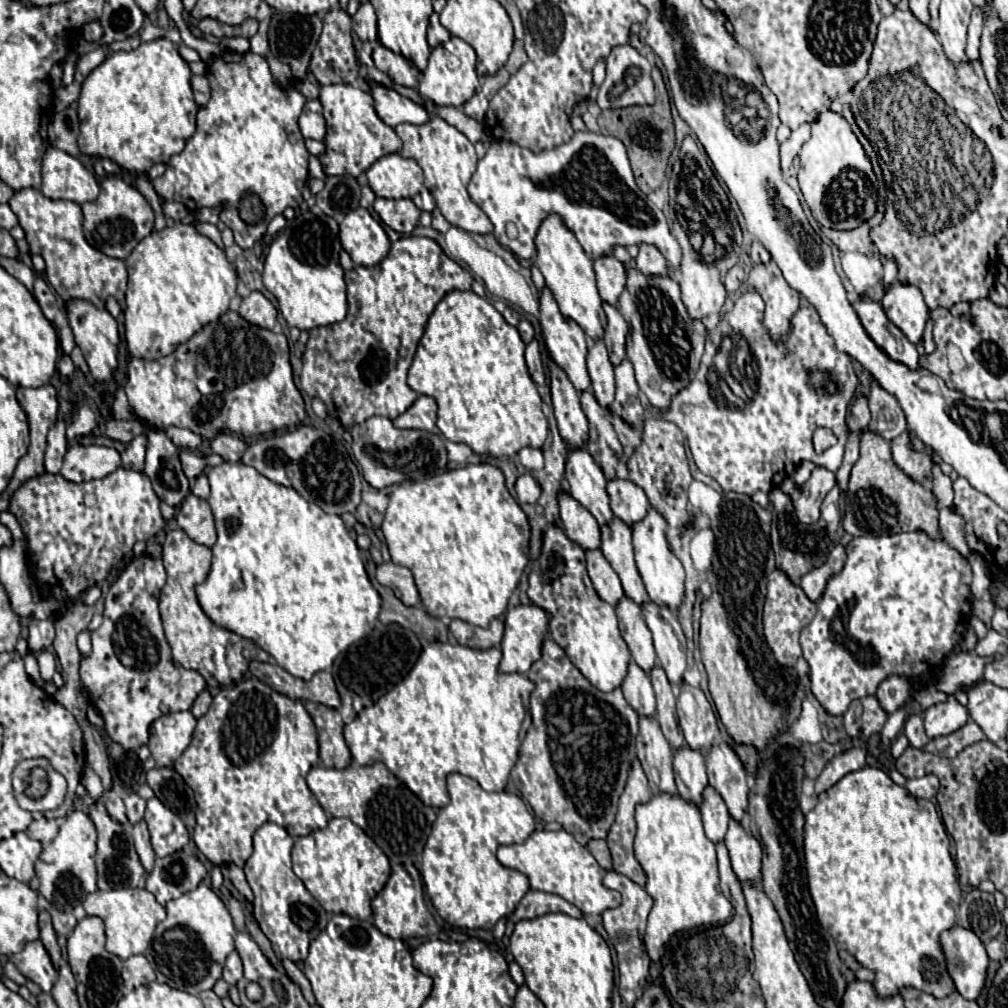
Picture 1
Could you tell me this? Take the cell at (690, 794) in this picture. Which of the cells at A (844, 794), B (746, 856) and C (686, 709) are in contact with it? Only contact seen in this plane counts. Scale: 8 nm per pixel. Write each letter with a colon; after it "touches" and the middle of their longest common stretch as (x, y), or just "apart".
A: apart
B: apart
C: touches (691, 748)

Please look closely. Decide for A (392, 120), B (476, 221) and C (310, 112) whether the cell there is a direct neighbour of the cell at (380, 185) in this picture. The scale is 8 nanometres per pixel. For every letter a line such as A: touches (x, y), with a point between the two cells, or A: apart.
A: apart
B: touches (417, 163)
C: apart

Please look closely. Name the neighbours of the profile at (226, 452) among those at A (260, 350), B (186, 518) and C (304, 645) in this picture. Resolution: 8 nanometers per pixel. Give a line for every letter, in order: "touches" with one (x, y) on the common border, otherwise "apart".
A: touches (227, 432)
B: apart
C: touches (230, 461)

